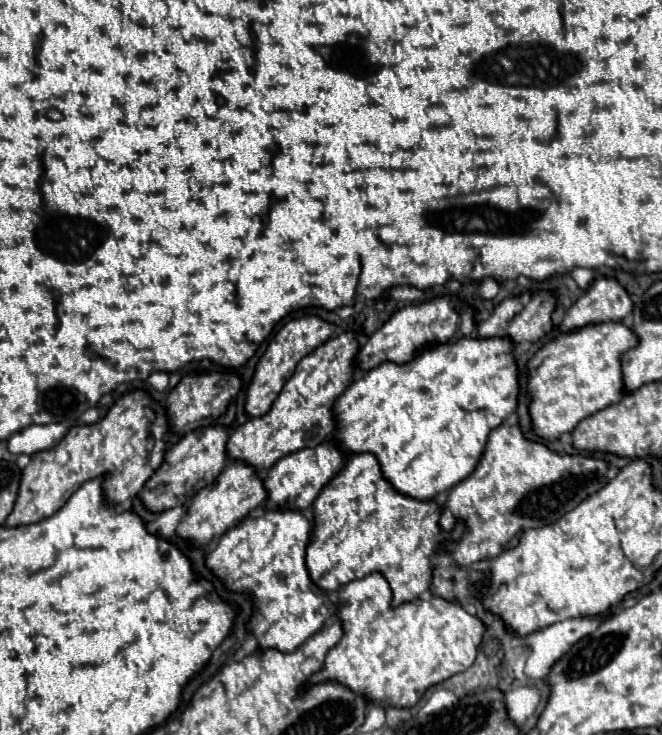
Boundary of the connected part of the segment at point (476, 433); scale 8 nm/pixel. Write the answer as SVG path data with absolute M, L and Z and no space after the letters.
M460 339L454 345L424 349L410 363L382 363L360 379L354 379L332 407L336 431L332 441L346 455L376 455L384 479L396 491L412 499L430 501L466 479L478 465L488 433L516 411L518 379L510 339Z

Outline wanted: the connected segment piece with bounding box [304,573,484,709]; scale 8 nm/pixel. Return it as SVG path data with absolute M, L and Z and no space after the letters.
M380 573L344 585L338 591L336 611L344 631L342 639L328 651L322 669L304 687L332 681L382 707L408 709L420 701L426 689L466 671L474 663L484 625L458 603L426 595L394 609L390 601L392 591Z

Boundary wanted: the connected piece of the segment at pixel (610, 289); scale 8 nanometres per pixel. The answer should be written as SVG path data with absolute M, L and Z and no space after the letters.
M596 279L588 291L568 309L558 325L560 331L576 331L592 323L622 321L632 313L630 295L616 279Z

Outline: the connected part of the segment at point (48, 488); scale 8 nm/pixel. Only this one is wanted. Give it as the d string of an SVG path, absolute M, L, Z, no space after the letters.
M142 390L128 392L114 403L102 421L72 427L52 449L32 455L32 461L22 469L18 497L4 527L32 525L54 515L82 483L96 477L102 477L102 491L108 503L122 503L136 497L164 459L166 433L168 420L165 403L160 404Z

